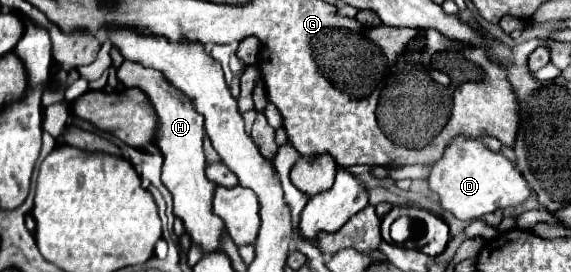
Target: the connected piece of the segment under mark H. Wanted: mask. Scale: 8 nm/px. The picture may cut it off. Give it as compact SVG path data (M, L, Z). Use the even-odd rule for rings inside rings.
M125 60L117 68L117 80L125 88L139 88L147 94L149 102L153 104L159 124L157 124L157 148L163 154L163 172L161 180L165 188L173 196L173 214L181 218L185 232L191 238L193 246L199 246L203 254L219 252L221 250L221 238L225 234L225 224L219 216L213 214L213 190L215 184L207 180L205 176L205 156L203 156L203 118L173 90L173 84L165 82L165 76L159 70L145 68L139 62Z

